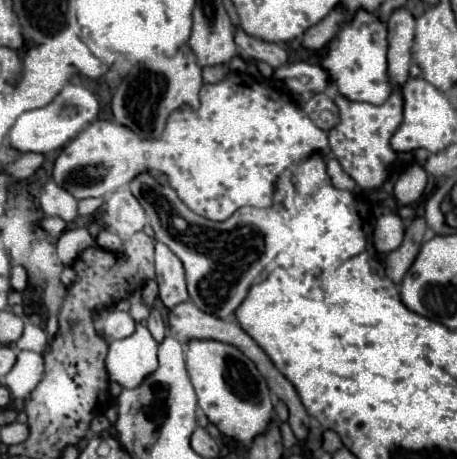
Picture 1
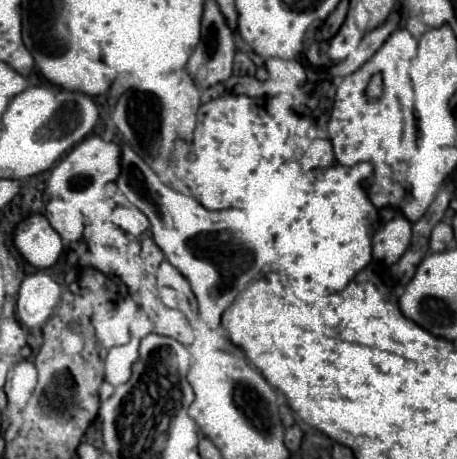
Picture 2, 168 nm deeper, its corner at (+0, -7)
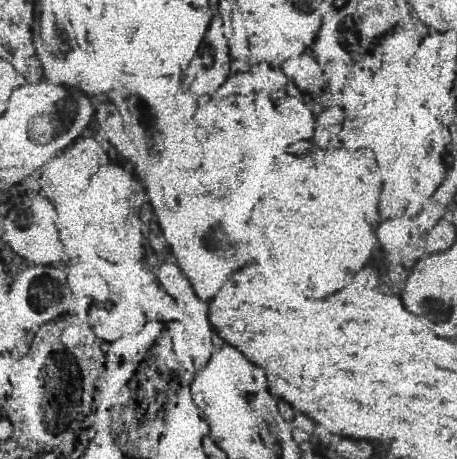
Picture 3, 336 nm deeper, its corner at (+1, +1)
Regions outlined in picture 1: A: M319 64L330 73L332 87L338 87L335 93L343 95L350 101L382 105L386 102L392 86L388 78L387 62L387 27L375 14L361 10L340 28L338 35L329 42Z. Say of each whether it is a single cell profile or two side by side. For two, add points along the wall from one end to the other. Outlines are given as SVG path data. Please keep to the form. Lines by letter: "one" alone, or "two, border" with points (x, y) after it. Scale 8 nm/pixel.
A: one

